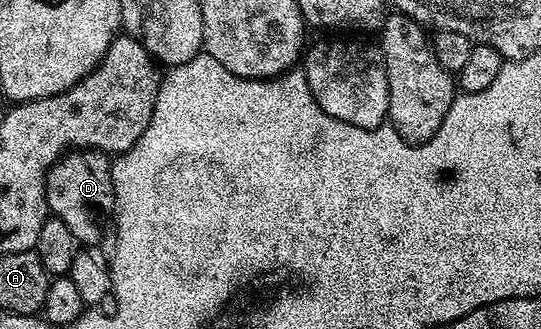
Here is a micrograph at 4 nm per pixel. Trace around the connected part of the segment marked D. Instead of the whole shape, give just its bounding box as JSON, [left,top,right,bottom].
[45,149,115,244]

